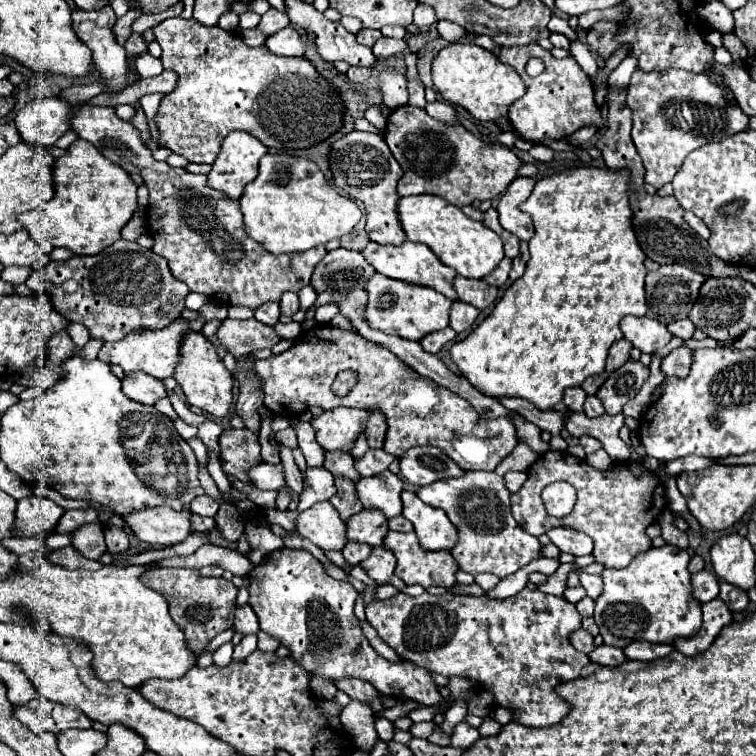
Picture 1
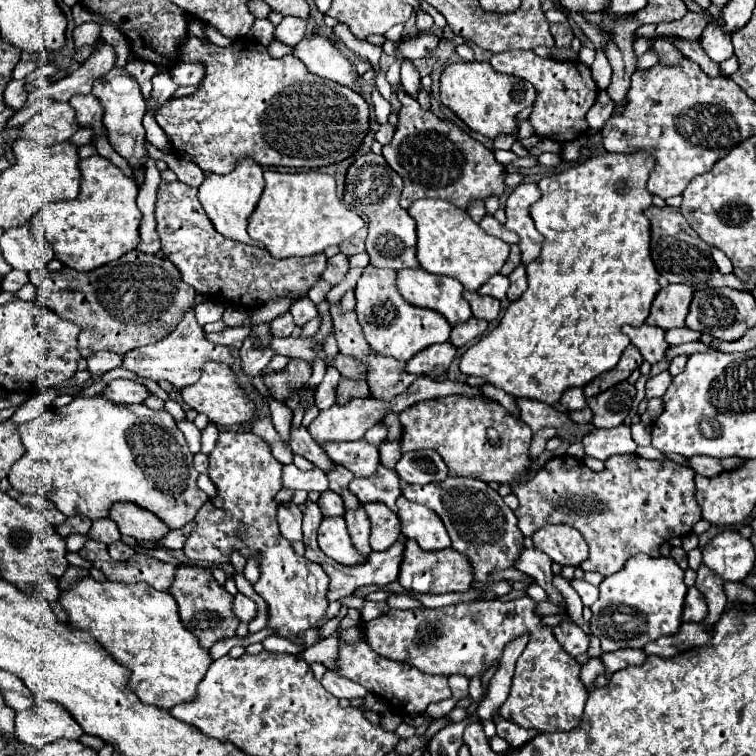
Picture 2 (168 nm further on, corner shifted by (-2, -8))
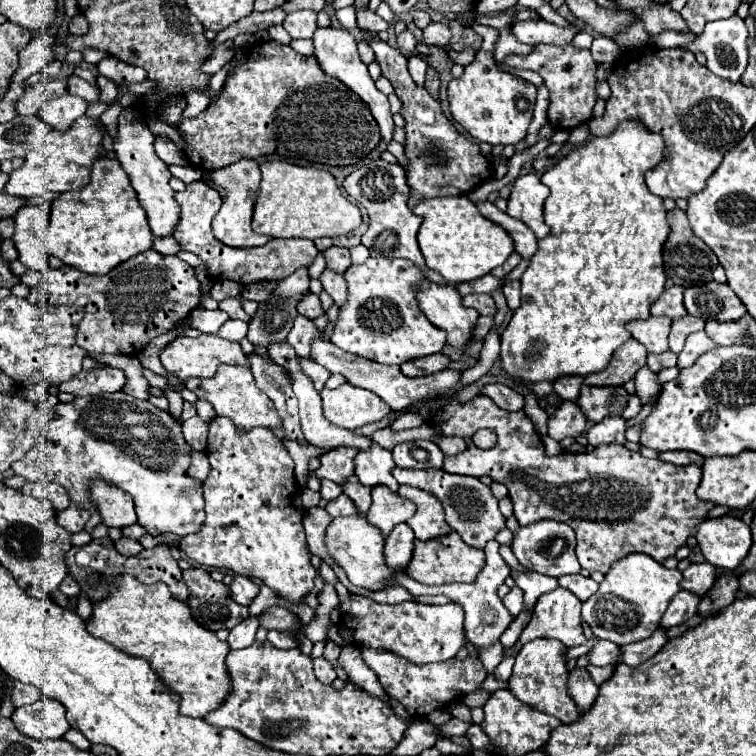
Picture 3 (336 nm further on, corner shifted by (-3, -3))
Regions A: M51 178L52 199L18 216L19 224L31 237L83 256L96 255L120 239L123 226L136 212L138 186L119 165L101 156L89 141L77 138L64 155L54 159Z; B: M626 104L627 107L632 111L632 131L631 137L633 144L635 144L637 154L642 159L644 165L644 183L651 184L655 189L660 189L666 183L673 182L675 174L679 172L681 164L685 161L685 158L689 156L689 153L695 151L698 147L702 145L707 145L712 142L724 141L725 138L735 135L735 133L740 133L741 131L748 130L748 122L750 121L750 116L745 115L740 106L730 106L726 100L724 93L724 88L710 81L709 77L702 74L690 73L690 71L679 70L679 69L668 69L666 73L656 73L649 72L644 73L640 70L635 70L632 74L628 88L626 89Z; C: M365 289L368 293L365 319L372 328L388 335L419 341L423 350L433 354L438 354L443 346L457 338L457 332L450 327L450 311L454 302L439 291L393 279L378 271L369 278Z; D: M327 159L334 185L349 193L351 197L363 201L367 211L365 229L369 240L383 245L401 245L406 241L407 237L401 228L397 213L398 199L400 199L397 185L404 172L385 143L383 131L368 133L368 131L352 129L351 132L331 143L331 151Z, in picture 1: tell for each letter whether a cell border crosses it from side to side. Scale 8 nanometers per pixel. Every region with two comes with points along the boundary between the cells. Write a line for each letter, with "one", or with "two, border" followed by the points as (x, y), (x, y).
A: one
B: one
C: two, border (449, 326), (429, 332), (418, 340)
D: one

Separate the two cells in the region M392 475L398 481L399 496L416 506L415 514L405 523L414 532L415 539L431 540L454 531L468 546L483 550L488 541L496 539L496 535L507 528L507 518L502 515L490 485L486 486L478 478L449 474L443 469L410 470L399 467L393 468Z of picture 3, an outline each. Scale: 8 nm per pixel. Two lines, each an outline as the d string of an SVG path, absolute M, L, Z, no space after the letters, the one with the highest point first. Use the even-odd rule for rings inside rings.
M399 467L393 468L392 475L398 485L416 487L436 496L444 509L446 522L468 546L483 550L488 541L496 539L496 535L507 528L507 518L502 515L499 501L490 491L490 485L486 486L478 478L449 474L443 469L410 470Z
M399 485L397 493L416 506L415 514L405 523L414 532L415 539L425 541L452 534L452 528L445 520L442 504L436 496L406 485Z

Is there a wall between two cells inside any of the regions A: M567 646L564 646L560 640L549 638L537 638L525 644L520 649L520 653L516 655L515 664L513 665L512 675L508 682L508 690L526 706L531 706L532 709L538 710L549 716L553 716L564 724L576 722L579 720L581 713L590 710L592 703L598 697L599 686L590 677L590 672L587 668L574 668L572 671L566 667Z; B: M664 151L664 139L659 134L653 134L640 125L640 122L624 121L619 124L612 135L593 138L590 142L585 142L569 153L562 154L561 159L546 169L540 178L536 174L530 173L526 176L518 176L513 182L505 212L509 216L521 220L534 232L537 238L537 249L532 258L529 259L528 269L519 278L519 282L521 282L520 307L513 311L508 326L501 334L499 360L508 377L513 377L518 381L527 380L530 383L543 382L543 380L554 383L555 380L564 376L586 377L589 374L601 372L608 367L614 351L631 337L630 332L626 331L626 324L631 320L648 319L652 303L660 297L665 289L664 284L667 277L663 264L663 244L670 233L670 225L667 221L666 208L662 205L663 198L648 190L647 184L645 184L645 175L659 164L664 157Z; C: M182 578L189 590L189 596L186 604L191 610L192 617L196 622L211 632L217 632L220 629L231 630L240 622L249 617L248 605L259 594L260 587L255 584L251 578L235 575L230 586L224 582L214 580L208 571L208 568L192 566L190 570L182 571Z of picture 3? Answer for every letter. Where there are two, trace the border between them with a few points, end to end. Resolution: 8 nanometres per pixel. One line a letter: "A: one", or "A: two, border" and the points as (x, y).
A: two, border (569, 672), (567, 675), (567, 691), (581, 712)
B: two, border (541, 177), (540, 180), (549, 189), (542, 204), (542, 214), (549, 232), (537, 239)
C: two, border (229, 586), (231, 597), (246, 607)

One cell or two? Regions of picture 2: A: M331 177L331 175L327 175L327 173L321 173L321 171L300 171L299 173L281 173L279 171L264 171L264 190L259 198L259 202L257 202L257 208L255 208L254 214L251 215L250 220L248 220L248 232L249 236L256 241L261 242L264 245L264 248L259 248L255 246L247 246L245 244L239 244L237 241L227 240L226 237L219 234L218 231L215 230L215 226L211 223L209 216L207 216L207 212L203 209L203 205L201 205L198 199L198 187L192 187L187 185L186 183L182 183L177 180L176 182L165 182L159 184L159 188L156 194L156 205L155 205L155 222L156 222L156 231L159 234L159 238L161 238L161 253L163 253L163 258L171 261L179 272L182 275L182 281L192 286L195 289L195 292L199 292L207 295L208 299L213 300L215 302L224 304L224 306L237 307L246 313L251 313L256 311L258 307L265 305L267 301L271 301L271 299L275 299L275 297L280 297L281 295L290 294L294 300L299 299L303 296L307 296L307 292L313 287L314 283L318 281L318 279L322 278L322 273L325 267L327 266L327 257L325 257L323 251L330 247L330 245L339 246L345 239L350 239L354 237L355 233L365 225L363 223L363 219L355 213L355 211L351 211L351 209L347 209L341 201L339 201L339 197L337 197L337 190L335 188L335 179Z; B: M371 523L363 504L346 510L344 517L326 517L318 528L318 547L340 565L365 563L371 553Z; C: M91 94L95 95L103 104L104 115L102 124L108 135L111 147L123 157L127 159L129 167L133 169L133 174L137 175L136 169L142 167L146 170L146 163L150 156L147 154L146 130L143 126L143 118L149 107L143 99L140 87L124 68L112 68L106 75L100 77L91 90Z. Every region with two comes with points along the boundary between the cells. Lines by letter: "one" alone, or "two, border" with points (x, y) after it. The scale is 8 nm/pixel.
A: two, border (264, 248), (276, 257), (304, 256), (322, 252)
B: two, border (344, 517), (343, 519), (352, 544), (365, 558)
C: one

